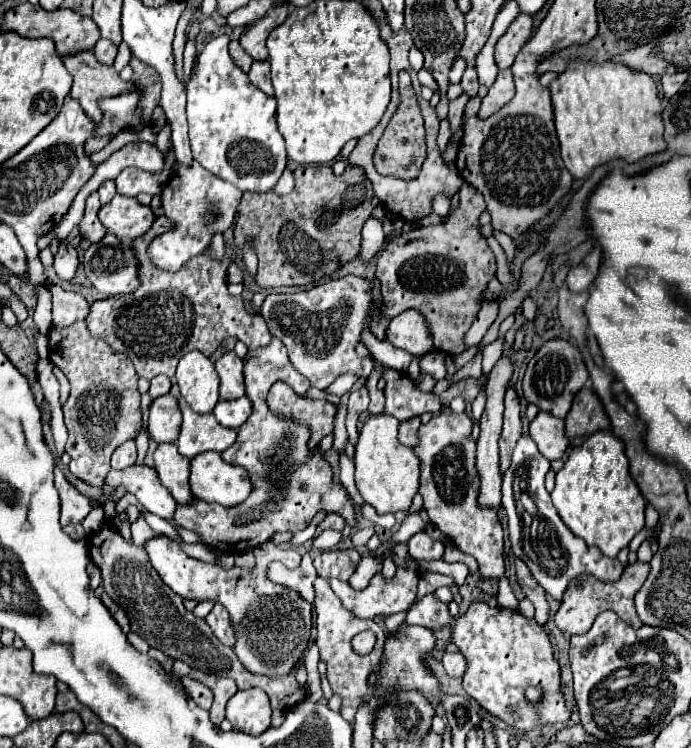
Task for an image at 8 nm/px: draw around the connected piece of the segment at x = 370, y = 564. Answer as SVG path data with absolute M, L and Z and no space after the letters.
M373 556L361 558L357 570L355 570L353 576L351 576L351 586L353 586L355 590L363 590L363 588L367 586L367 582L371 580L371 576L375 574L375 570L379 570L377 558L373 558Z

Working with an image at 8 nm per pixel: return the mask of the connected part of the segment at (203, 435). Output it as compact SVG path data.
M177 384L172 385L170 394L179 398L179 409L183 414L181 434L175 444L185 458L195 458L197 454L207 450L223 452L235 442L237 432L233 428L221 426L213 414L193 412L180 395Z

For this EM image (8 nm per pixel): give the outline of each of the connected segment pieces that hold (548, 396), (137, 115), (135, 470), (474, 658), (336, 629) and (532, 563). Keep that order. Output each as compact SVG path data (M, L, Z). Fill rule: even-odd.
M555 338L545 342L539 348L539 352L529 360L527 372L523 378L523 392L529 404L537 404L543 412L555 414L557 418L565 418L567 412L571 410L571 402L575 394L585 386L587 378L589 378L589 372L579 348L569 340Z
M141 86L137 90L125 92L121 96L105 98L99 102L99 108L103 112L103 118L95 122L95 134L93 136L109 136L115 138L123 130L141 132L143 118L141 118Z
M129 466L127 470L109 470L105 476L105 484L113 486L125 486L131 494L137 496L137 500L143 504L143 508L151 514L157 514L161 518L173 518L177 502L169 494L167 488L161 486L157 472L149 466Z
M425 594L407 612L405 622L407 626L419 624L437 630L449 624L453 628L453 642L467 658L467 672L463 676L465 692L475 698L489 714L501 718L513 730L527 732L539 724L569 722L571 712L565 706L561 694L559 662L555 660L549 634L533 618L525 618L519 610L507 610L499 606L491 608L487 606L487 602L475 601L465 616L453 620L447 610L447 604L435 598L435 594ZM529 684L537 684L545 690L543 700L537 708L525 702L523 692Z
M317 578L313 582L313 588L315 588L315 612L317 612L317 646L319 646L319 652L321 652L321 658L327 662L327 678L329 678L329 684L333 688L335 694L339 694L343 698L343 706L341 706L341 714L345 720L353 722L355 718L355 712L359 708L359 702L365 694L369 694L369 688L367 688L367 678L371 674L371 670L381 662L383 658L383 644L385 644L385 632L373 622L373 620L361 620L357 618L355 614L351 614L347 608L343 608L341 600L333 594L331 586L327 580L323 578ZM363 630L371 630L375 634L375 648L361 656L357 654L353 648L351 648L351 638L357 636L359 632Z
M523 434L517 440L513 450L511 466L503 474L503 508L507 512L507 526L509 526L509 542L513 554L521 558L535 580L545 588L551 598L561 600L567 584L577 574L593 574L603 582L615 582L621 572L623 564L617 558L607 558L597 550L597 546L587 546L581 538L571 534L563 520L559 518L549 492L545 490L545 474L549 470L549 460L543 458L537 444L531 442L529 434ZM515 528L515 532L513 532Z

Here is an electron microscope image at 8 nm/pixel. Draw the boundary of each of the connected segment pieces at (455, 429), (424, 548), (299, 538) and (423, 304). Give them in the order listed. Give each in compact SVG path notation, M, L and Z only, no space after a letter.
M447 404L441 408L441 414L429 420L425 426L419 428L419 446L413 448L421 460L421 478L419 478L419 494L423 496L423 508L429 514L433 526L437 526L445 538L449 538L459 550L471 554L479 562L479 572L483 578L501 578L505 572L503 562L503 528L499 522L497 512L479 506L479 472L475 466L475 440L471 440L473 422L467 414L455 414Z
M425 532L411 536L407 545L410 556L416 560L439 560L443 556L443 540L433 540Z
M319 512L305 530L300 531L294 535L294 537L289 541L289 544L298 546L312 539L316 532L317 525L319 524L319 522L321 522L321 520L325 518L325 516L325 512Z
M463 184L459 206L451 210L441 224L411 230L389 240L377 258L377 278L381 280L383 314L393 318L403 310L419 310L431 328L433 346L445 354L467 350L465 332L475 320L487 284L495 278L495 256L481 234L479 212L485 212L485 200L479 190Z

